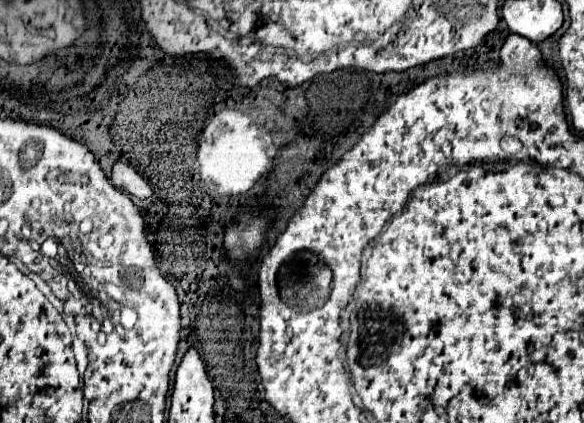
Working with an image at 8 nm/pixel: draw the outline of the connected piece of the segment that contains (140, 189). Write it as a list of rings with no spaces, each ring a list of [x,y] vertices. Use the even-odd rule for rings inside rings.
[[[115,161],[113,169],[111,169],[111,181],[117,189],[139,197],[139,199],[147,199],[151,197],[151,187],[141,179],[141,175],[137,175],[137,171],[133,171],[129,165],[125,165],[123,161]]]

